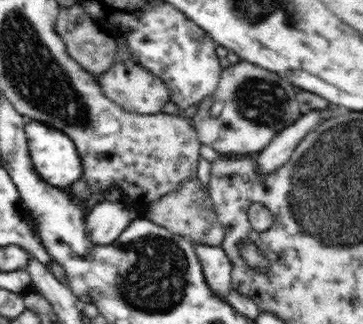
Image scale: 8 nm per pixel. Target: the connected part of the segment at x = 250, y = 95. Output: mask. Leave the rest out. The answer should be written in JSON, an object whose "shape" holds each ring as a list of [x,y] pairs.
{"shape":[[[239,61],[222,69],[217,89],[198,103],[192,124],[200,142],[214,148],[221,157],[253,156],[301,115],[297,93],[289,81],[269,69]]]}

